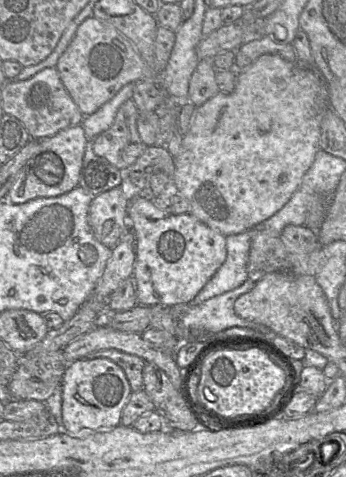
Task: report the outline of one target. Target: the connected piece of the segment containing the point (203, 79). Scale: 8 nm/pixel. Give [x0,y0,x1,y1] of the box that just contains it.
[188,57,219,107]

